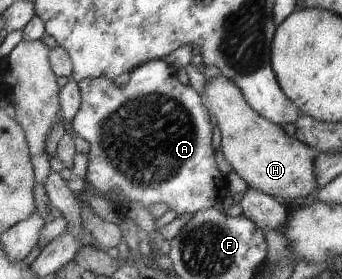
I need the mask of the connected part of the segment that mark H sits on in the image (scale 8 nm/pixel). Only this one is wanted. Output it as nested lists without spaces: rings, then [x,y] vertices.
[[[223,74],[208,81],[205,102],[210,113],[216,117],[217,123],[220,125],[221,151],[224,157],[250,188],[259,189],[273,197],[279,197],[279,200],[284,203],[318,193],[321,186],[316,172],[316,158],[323,152],[300,142],[295,136],[289,136],[279,124],[252,110],[243,92]]]

